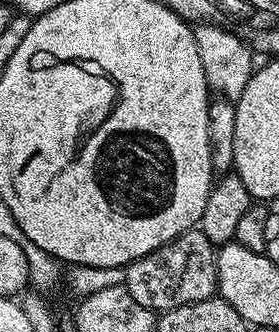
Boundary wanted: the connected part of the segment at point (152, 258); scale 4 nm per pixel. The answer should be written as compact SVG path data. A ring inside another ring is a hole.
M200 228L184 231L176 235L176 239L164 243L164 247L125 266L124 284L142 307L155 311L184 307L188 303L200 303L215 296L218 287L216 246Z

